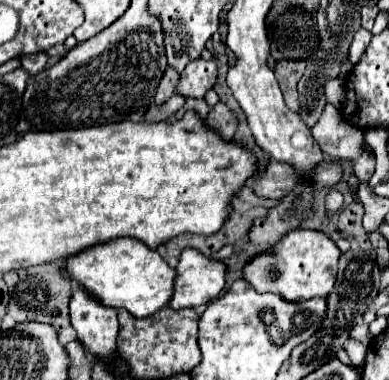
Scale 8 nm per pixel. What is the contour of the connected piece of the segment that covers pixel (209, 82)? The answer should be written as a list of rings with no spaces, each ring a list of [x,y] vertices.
[[[196,59],[186,65],[176,85],[176,93],[184,97],[204,97],[216,83],[216,61]]]

